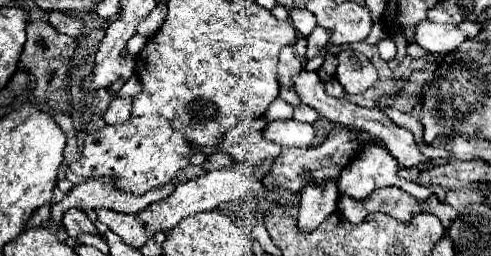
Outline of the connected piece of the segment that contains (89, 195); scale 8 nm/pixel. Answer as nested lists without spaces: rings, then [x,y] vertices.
[[[112,178],[86,180],[86,182],[78,184],[78,186],[74,186],[72,192],[64,196],[64,200],[52,204],[50,220],[60,224],[62,214],[68,208],[80,208],[84,212],[98,210],[98,208],[110,208],[110,210],[124,212],[124,214],[138,214],[146,206],[168,198],[172,194],[172,190],[182,182],[188,182],[188,178],[174,180],[174,182],[170,182],[170,184],[162,186],[162,188],[156,188],[156,190],[146,192],[146,194],[128,194],[124,190],[116,190],[112,186]]]

